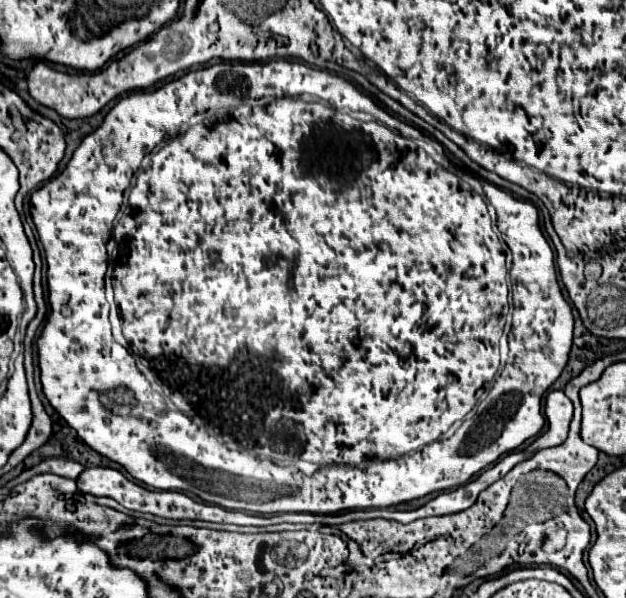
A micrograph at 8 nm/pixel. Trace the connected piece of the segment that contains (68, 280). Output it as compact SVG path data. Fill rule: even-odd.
M270 60L270 62L254 62L254 64L250 64L250 62L222 62L222 64L208 66L208 68L190 70L190 72L186 72L184 76L180 76L180 78L176 78L176 80L172 80L172 82L162 84L162 86L160 86L158 90L154 90L154 92L134 92L134 94L124 96L122 100L118 100L116 106L106 114L104 122L102 122L92 134L88 134L88 136L80 142L80 146L78 146L76 152L72 154L72 158L70 158L70 162L66 164L66 168L64 168L58 176L54 176L52 180L48 180L42 188L38 188L38 190L32 194L32 198L30 198L30 216L32 216L32 222L36 224L38 238L40 238L42 246L44 246L44 250L46 250L46 262L48 262L46 280L48 280L48 304L50 304L50 310L48 310L48 316L46 316L44 330L42 330L42 334L40 334L40 338L38 338L38 366L40 366L42 392L44 392L44 396L48 398L50 406L68 422L70 428L76 430L76 434L78 434L92 450L96 450L100 456L104 456L104 458L108 458L108 460L120 464L120 466L122 466L132 478L136 478L138 482L144 482L146 486L152 486L152 488L156 488L156 490L176 490L176 492L194 494L194 496L202 498L204 502L222 506L222 508L226 508L226 510L244 510L244 512L252 512L252 514L280 514L280 512L338 514L338 512L346 512L346 510L388 508L388 506L396 506L396 504L400 504L400 502L410 502L410 500L422 498L422 496L426 496L426 494L430 494L430 492L442 492L442 490L450 490L450 488L458 488L458 486L466 484L476 472L480 472L480 470L484 470L486 466L494 464L500 456L504 456L504 454L516 450L522 442L526 442L528 438L534 438L534 436L542 430L542 426L544 426L544 416L542 416L542 412L540 412L540 402L542 402L544 392L554 384L554 380L560 376L560 372L564 370L564 366L566 366L566 362L568 362L568 354L570 354L570 348L573 346L574 339L574 317L571 305L567 300L564 300L562 290L560 290L560 284L558 284L558 280L556 280L554 252L552 252L552 248L548 246L546 238L542 236L542 230L540 230L540 224L538 224L538 210L536 210L530 202L520 200L520 198L512 196L510 192L506 192L506 190L502 190L502 188L498 188L498 186L494 186L494 184L490 184L490 182L486 182L484 194L486 194L488 202L496 208L496 222L493 224L494 229L498 233L496 234L496 232L492 230L492 224L490 224L490 216L488 216L484 198L482 198L478 192L474 192L464 180L460 180L454 172L450 172L450 170L446 170L444 166L436 164L436 162L416 144L416 140L430 142L430 138L426 138L426 136L424 136L422 132L418 132L414 126L410 126L410 124L398 120L398 118L390 116L390 114L388 114L385 109L381 108L374 99L366 95L368 94L362 92L353 82L342 78L339 74L326 72L326 70L318 70L318 68L300 64L300 62L288 62L288 60ZM344 106L348 106L350 110L366 110L368 113L355 111L350 114L344 114L344 112L340 112ZM146 158L148 158L148 166L142 168L142 170L138 170L140 162L144 162ZM136 170L138 170L138 174L136 174L136 182L134 182L134 186L132 186L132 190L130 190L130 196L128 196L128 206L120 210L122 194L124 194L124 190L130 186L130 180L132 180L132 176L134 176ZM308 172L354 172L354 174L308 174ZM498 235L506 242L507 248L510 248L510 259L504 256L504 248L502 248L502 242L500 242ZM108 238L112 240L112 252L110 252L109 259L106 260L106 242L108 242ZM214 384L224 384L224 390L216 390L216 396L212 396L212 394L214 394ZM120 386L126 388L126 390L130 390L130 392L134 394L134 400L136 400L136 404L130 408L128 414L114 414L114 412L110 412L108 408L104 408L104 404L100 402L100 396L102 396L102 394L112 392L112 390L116 390L116 388L120 388ZM156 446L162 446L166 452L160 454L160 456L156 456L156 454L154 454L154 448L156 448ZM298 460L300 460L300 462L312 462L312 464L316 464L316 466L320 466L320 468L318 468L316 472L312 472L312 474L304 474L304 472L296 466Z

